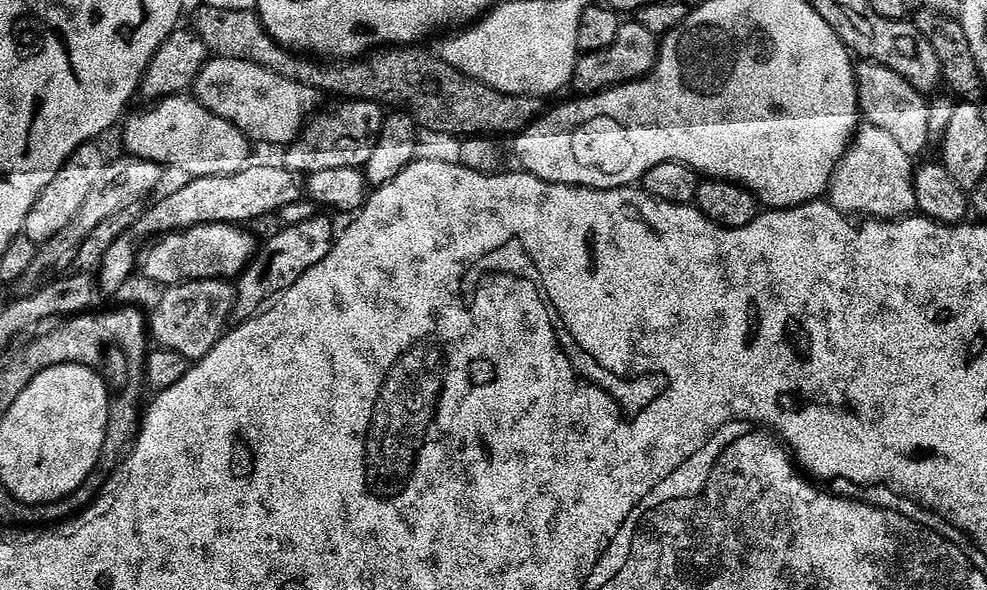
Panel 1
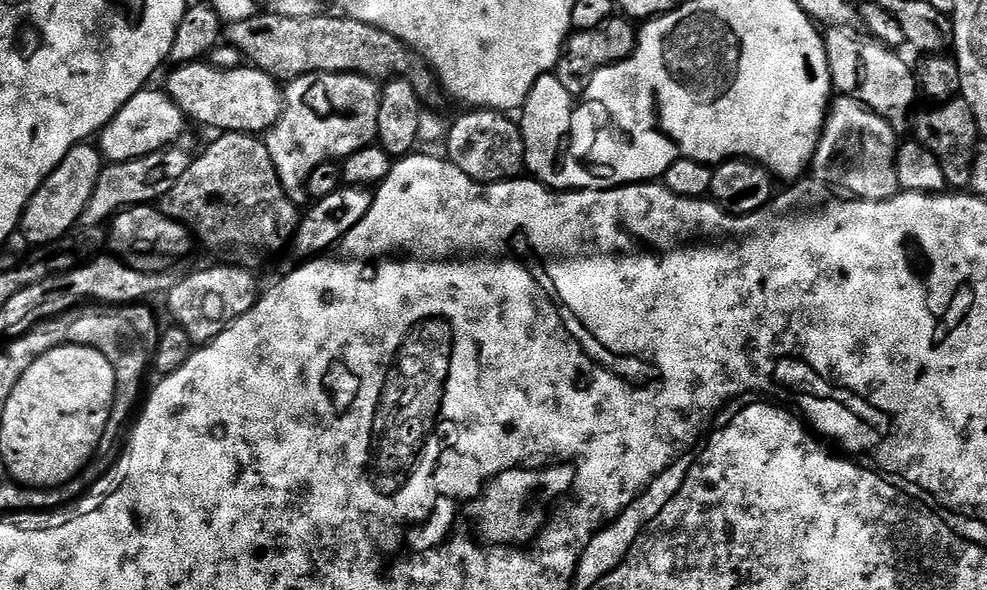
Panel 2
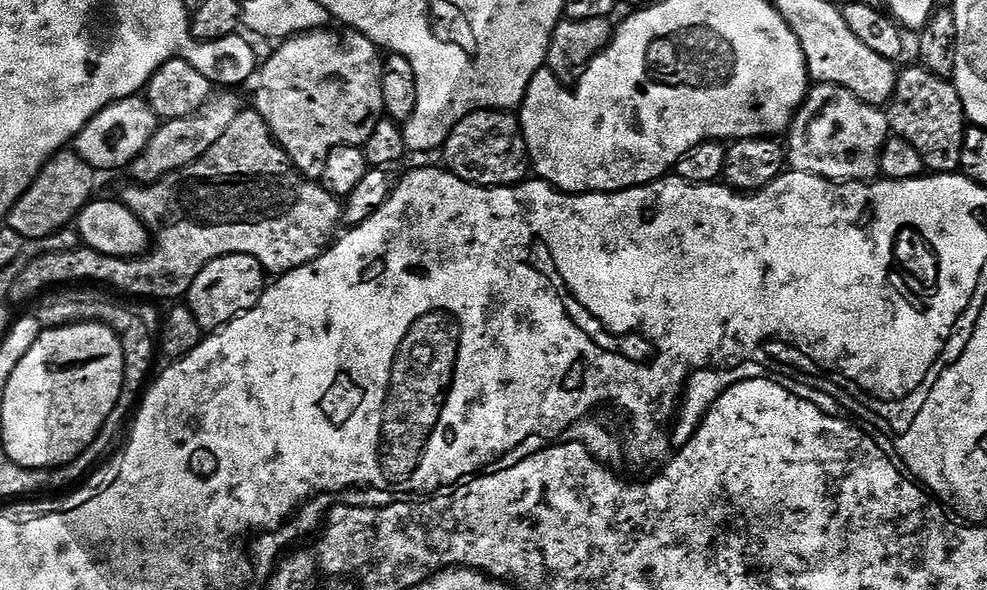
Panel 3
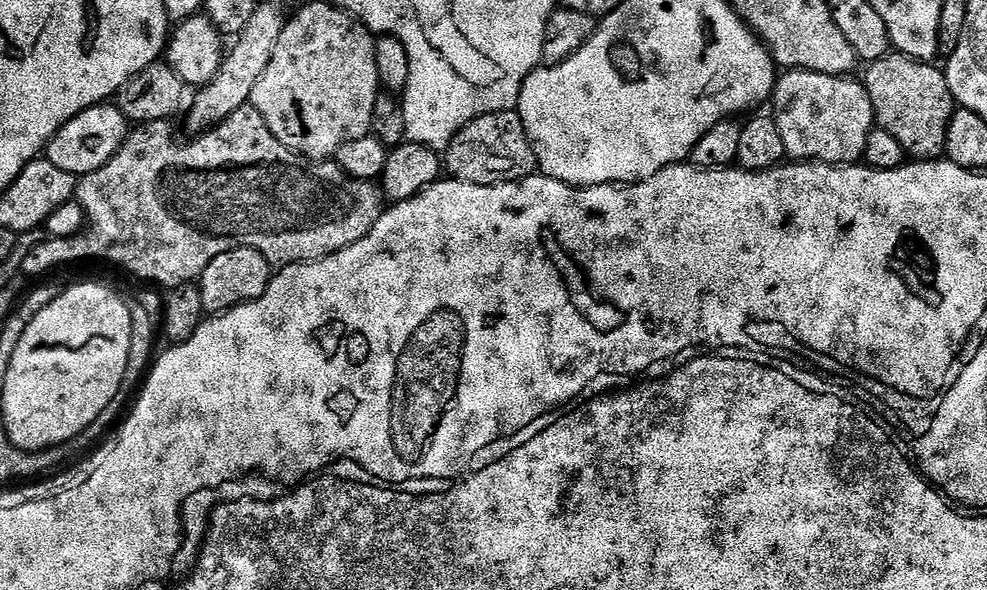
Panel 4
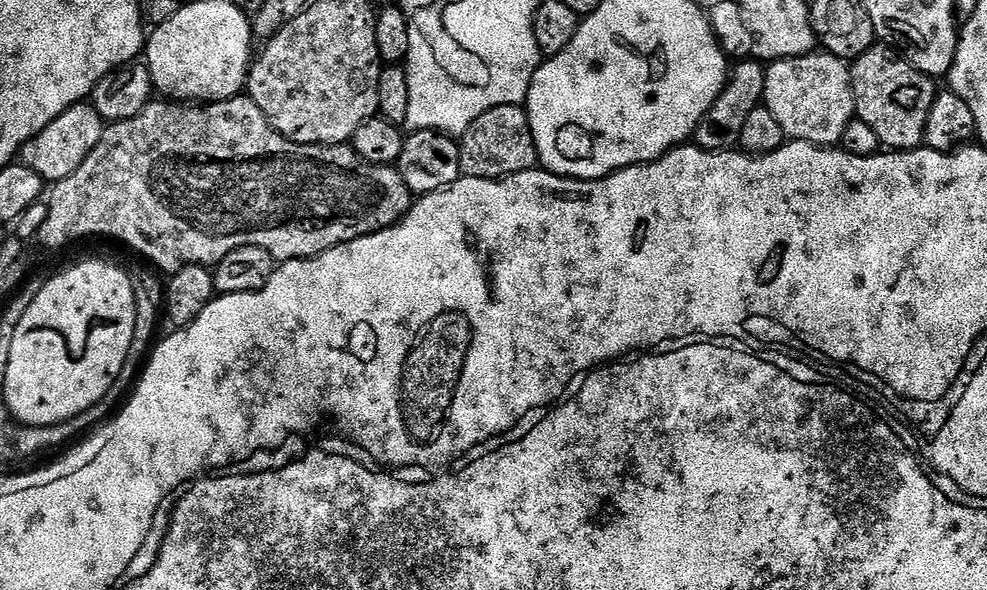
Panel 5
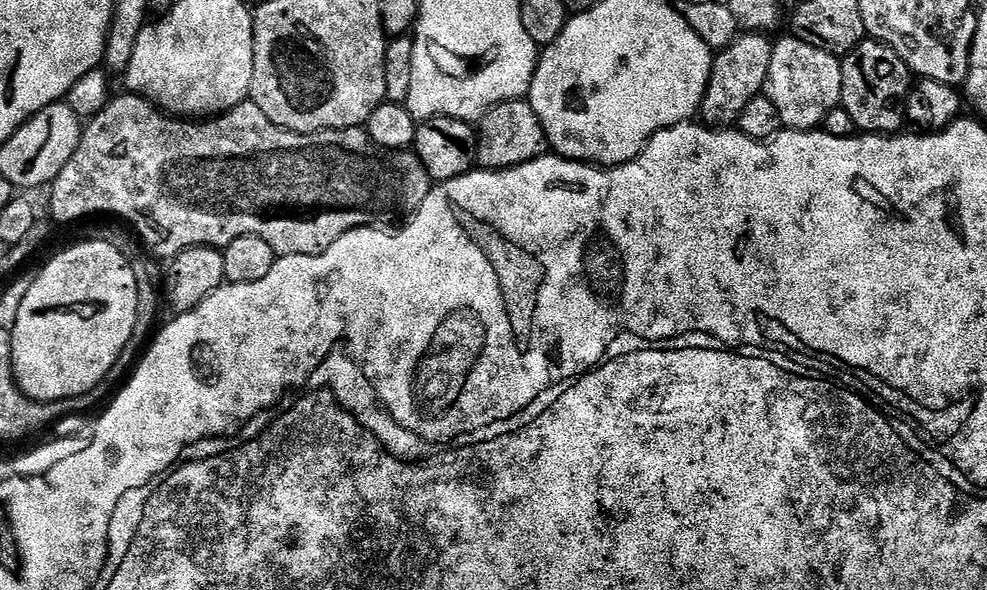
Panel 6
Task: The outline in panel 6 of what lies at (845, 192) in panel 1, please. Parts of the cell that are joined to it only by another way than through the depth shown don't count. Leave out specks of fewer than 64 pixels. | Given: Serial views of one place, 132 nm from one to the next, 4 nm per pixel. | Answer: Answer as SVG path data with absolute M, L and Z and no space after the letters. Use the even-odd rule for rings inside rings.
M795 34L772 45L770 70L766 74L763 95L774 102L778 118L785 129L810 132L819 129L830 110L841 107L842 66L841 57L830 54L810 42L802 42Z

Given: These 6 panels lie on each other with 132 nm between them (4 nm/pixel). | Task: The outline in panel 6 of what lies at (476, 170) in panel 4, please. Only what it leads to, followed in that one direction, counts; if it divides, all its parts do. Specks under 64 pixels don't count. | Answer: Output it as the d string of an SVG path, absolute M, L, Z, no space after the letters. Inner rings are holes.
M527 99L507 100L489 108L478 121L476 134L476 164L484 170L517 168L536 160L549 151L548 139L538 114L534 114Z

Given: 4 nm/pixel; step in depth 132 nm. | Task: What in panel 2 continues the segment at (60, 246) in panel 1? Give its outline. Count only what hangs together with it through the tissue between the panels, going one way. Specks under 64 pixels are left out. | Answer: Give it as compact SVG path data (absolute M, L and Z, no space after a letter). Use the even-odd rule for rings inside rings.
M169 146L160 152L151 152L142 158L127 160L121 164L105 163L100 170L98 186L94 186L94 194L90 202L86 202L86 210L82 210L79 227L89 228L92 224L107 225L118 212L140 205L151 205L163 201L165 194L174 190L174 182L190 170L194 156L181 146Z

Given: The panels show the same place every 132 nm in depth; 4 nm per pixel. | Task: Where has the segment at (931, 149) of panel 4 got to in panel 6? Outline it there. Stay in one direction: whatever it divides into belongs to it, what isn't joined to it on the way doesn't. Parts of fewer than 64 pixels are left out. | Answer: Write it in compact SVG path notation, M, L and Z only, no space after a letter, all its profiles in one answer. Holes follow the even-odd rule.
M866 38L840 61L842 107L864 134L896 134L906 124L906 101L914 87L914 73L889 44Z

